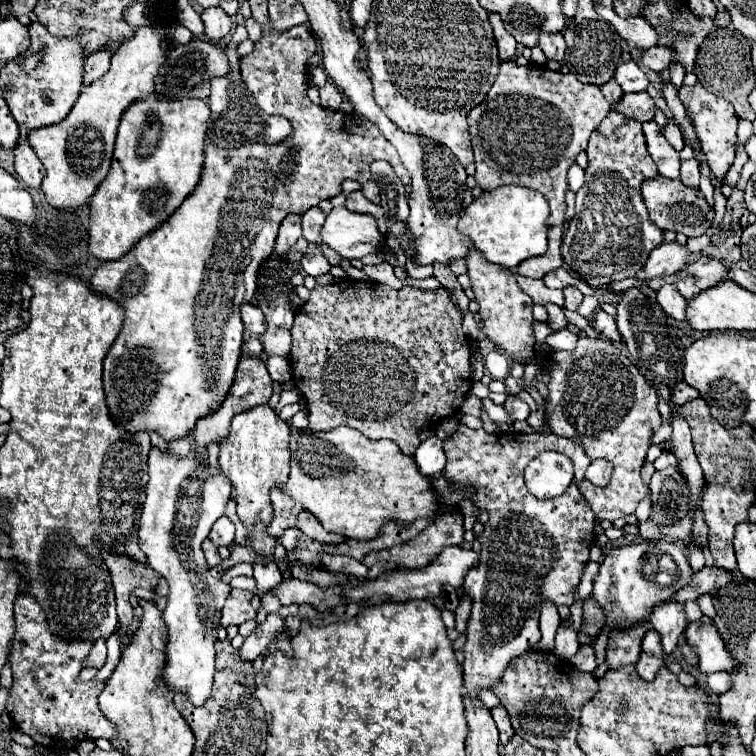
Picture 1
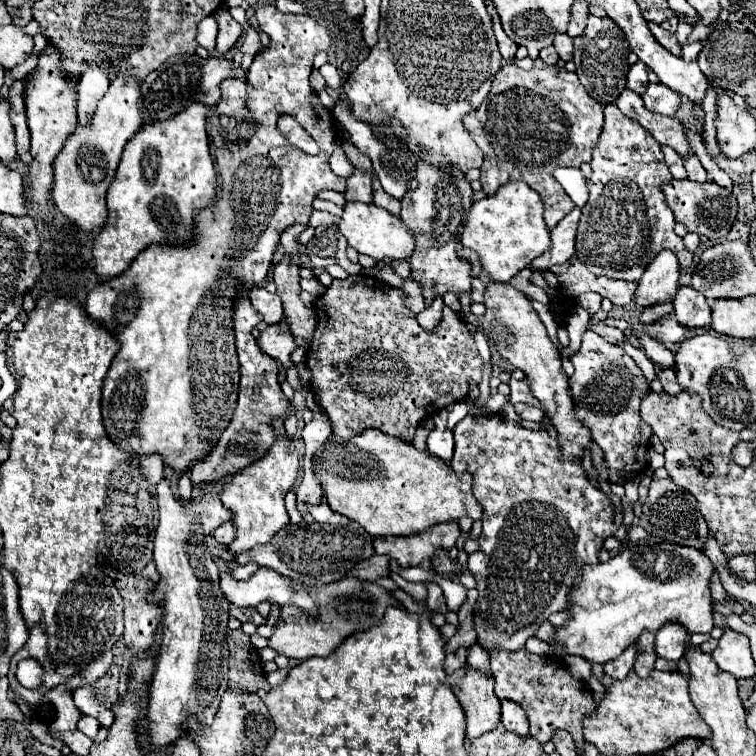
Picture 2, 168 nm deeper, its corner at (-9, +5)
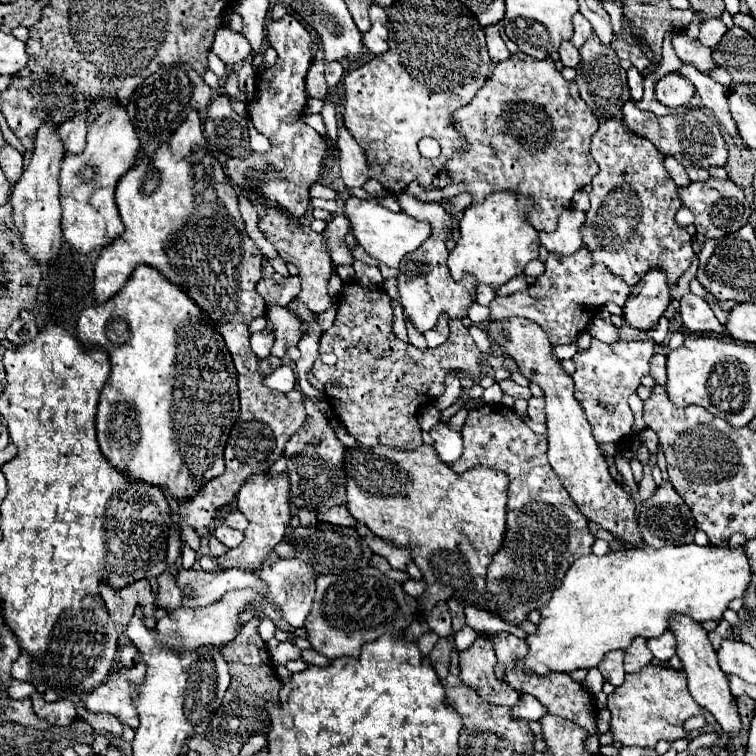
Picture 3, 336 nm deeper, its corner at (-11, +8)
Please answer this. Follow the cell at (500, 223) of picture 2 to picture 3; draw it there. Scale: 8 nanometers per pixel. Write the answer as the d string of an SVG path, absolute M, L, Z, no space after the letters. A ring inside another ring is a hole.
M513 190L495 192L481 204L469 206L459 222L461 240L447 258L451 276L459 280L463 274L469 272L477 278L477 282L495 284L493 288L497 288L509 282L513 276L523 274L527 262L535 260L541 248L539 232L527 220L527 210L531 206L533 202L527 196L521 196L519 192L515 194Z

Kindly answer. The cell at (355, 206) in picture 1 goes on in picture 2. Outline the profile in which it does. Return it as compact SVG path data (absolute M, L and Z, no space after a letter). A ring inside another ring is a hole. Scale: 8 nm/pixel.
M355 167L355 171L345 179L347 189L345 189L345 199L347 201L361 201L361 203L371 203L371 179L373 171L361 171Z

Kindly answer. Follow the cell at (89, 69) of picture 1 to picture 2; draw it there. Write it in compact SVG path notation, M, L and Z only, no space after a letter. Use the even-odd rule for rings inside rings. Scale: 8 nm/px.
M91 65L85 71L85 75L79 79L79 85L77 85L77 121L79 125L85 125L85 121L91 121L97 101L107 93L107 87L109 87L109 75L99 65Z

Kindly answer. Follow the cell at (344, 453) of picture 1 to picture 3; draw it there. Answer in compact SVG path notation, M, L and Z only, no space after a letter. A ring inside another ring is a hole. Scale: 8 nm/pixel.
M361 444L347 448L345 452L347 474L347 508L351 516L365 524L373 534L393 540L397 546L417 548L417 568L427 582L423 604L435 606L451 596L461 596L465 602L487 608L489 596L485 588L485 574L491 556L503 544L505 532L505 502L507 502L507 476L503 472L475 466L464 473L453 472L439 460L437 452L429 444L421 444L415 450L397 450L389 446L365 448Z

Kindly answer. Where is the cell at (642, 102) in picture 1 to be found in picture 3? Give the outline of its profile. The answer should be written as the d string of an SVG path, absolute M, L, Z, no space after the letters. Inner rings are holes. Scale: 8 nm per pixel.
M675 72L663 76L655 84L655 96L657 96L657 100L663 106L669 106L669 108L679 108L683 104L689 104L693 94L695 94L695 88L691 88L691 82L683 80L683 76L679 76Z

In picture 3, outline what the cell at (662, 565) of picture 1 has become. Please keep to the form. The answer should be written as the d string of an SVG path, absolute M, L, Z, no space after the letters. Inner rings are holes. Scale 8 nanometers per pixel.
M649 544L609 552L605 556L587 554L573 562L561 586L553 592L553 598L541 610L539 632L527 636L529 656L523 660L523 668L535 674L543 672L573 672L577 668L595 668L603 656L611 650L627 650L635 636L657 638L669 630L671 618L681 614L703 624L723 616L733 598L743 598L751 580L747 568L747 556L743 548L731 550L729 546L663 546L651 548Z

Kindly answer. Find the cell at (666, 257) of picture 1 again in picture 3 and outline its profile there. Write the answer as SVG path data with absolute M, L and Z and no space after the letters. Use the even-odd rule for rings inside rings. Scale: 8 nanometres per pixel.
M649 268L647 274L633 286L633 292L623 306L625 320L639 330L651 328L671 302L671 286L661 268Z

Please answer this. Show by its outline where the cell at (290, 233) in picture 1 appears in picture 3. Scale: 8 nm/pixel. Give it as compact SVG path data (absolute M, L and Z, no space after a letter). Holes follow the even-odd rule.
M267 310L267 318L271 320L273 330L275 330L275 344L273 344L271 356L283 358L285 350L289 346L297 346L299 344L301 336L303 336L303 330L301 330L303 324L289 310Z

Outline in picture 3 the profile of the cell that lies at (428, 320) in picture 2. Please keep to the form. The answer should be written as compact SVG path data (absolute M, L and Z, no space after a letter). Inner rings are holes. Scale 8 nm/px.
M443 314L443 316L439 316L435 328L431 328L431 330L425 332L427 346L429 348L437 348L439 344L443 344L447 340L447 336L449 336L449 326L447 326L447 316Z

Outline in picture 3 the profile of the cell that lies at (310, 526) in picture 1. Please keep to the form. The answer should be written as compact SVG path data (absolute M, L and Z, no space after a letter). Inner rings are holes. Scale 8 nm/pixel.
M331 506L327 512L323 514L317 514L317 518L321 522L327 522L327 524L339 524L339 526L357 526L355 518L349 514L347 506Z

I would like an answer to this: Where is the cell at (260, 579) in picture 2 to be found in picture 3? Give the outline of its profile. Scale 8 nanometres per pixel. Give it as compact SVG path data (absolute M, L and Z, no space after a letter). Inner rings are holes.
M239 568L229 570L215 570L215 572L203 572L203 570L179 570L177 574L179 582L185 588L191 588L193 600L187 600L187 608L199 608L213 604L221 600L227 592L251 588L259 594L267 592L267 584L259 578L257 572L247 572Z

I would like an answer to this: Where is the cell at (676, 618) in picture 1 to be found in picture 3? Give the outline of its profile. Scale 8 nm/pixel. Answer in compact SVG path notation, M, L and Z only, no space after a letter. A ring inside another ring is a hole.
M665 632L663 636L659 638L651 638L647 642L649 650L653 652L653 656L661 662L667 662L669 658L675 656L675 650L677 650L677 644L675 644L675 634L673 632Z

